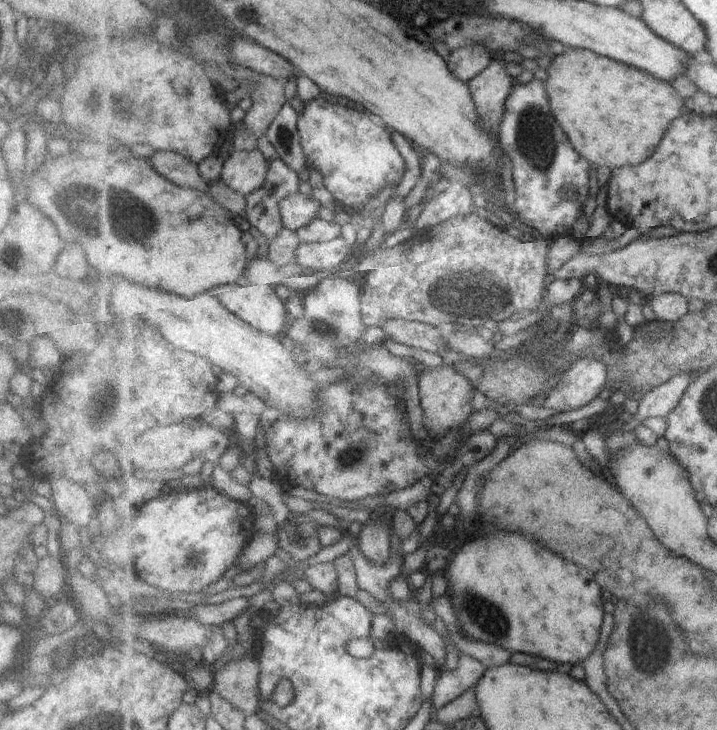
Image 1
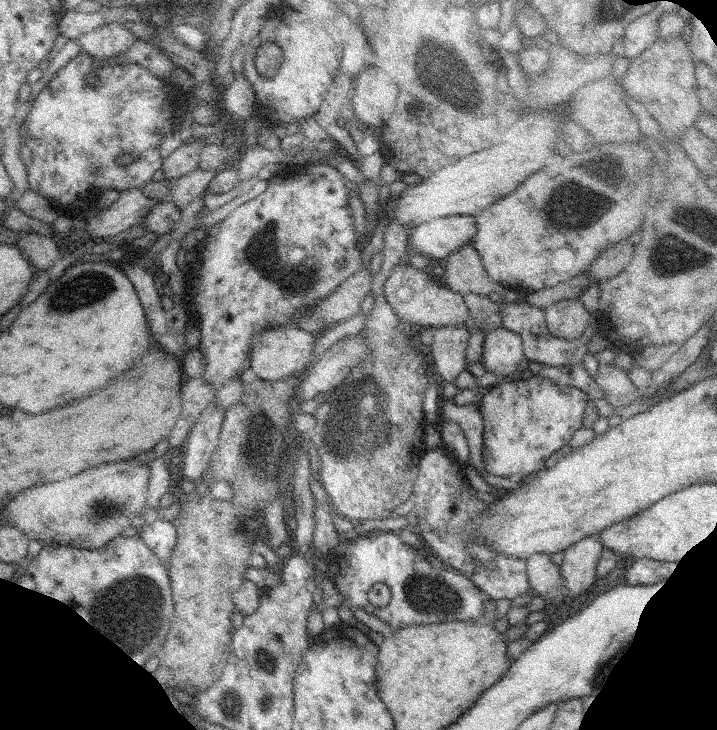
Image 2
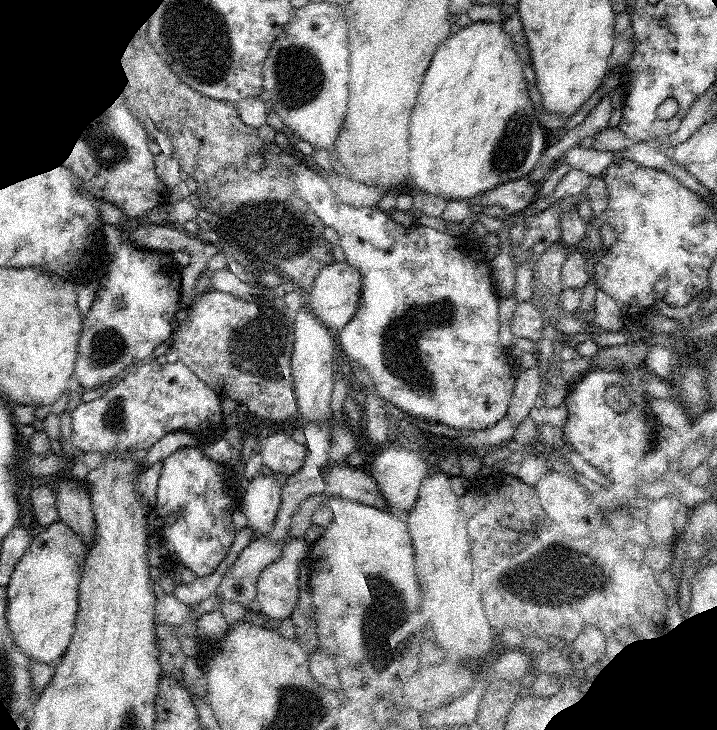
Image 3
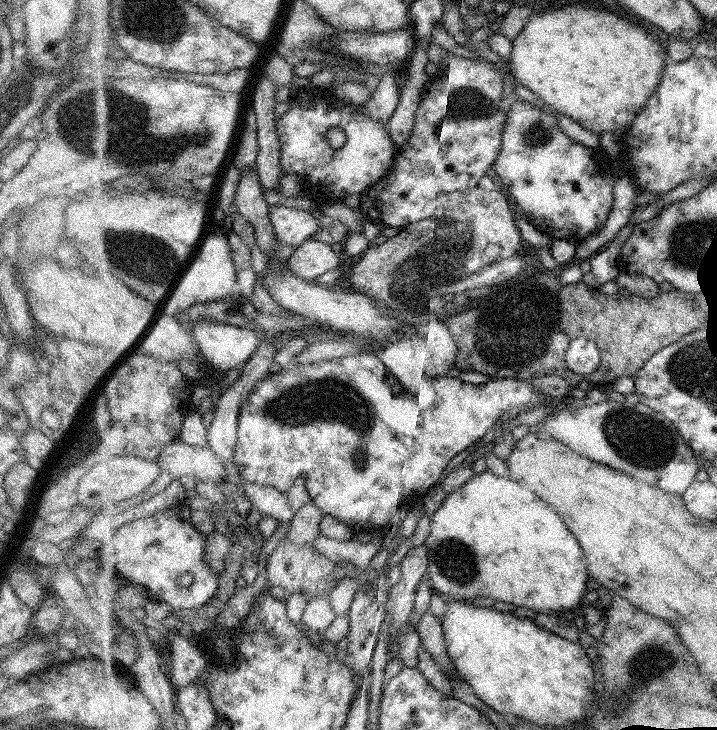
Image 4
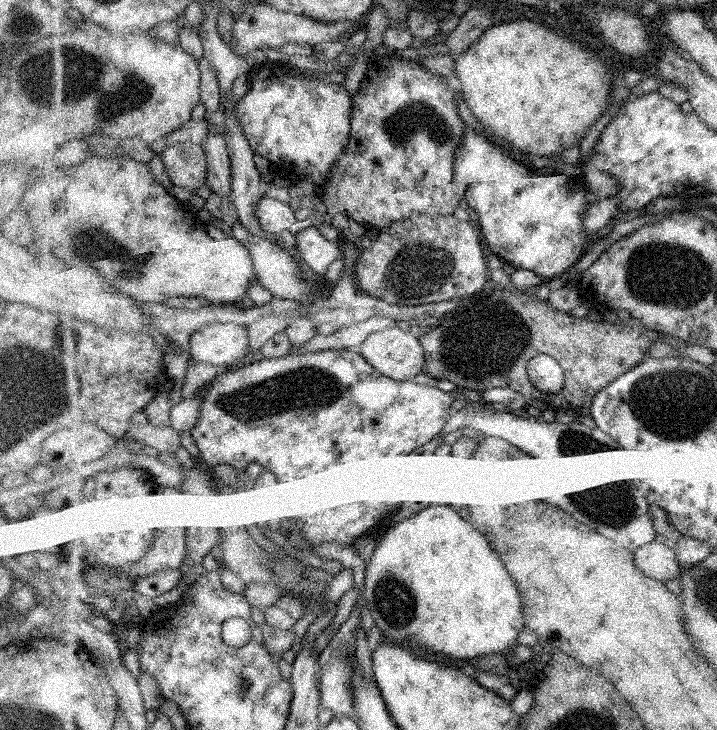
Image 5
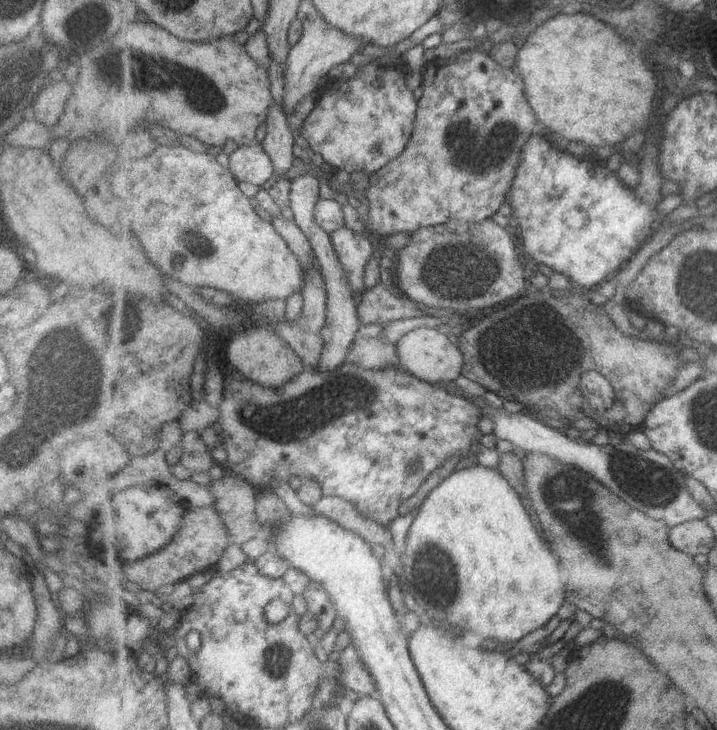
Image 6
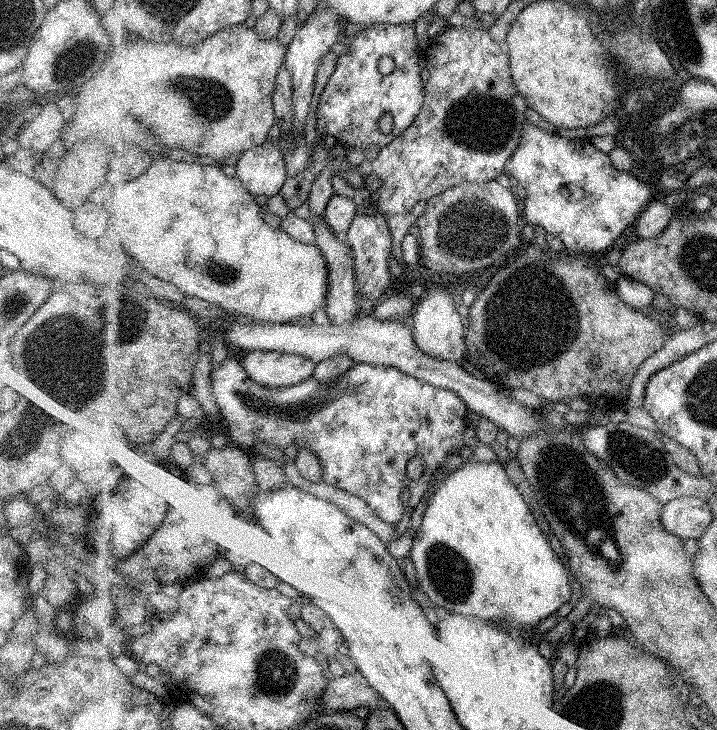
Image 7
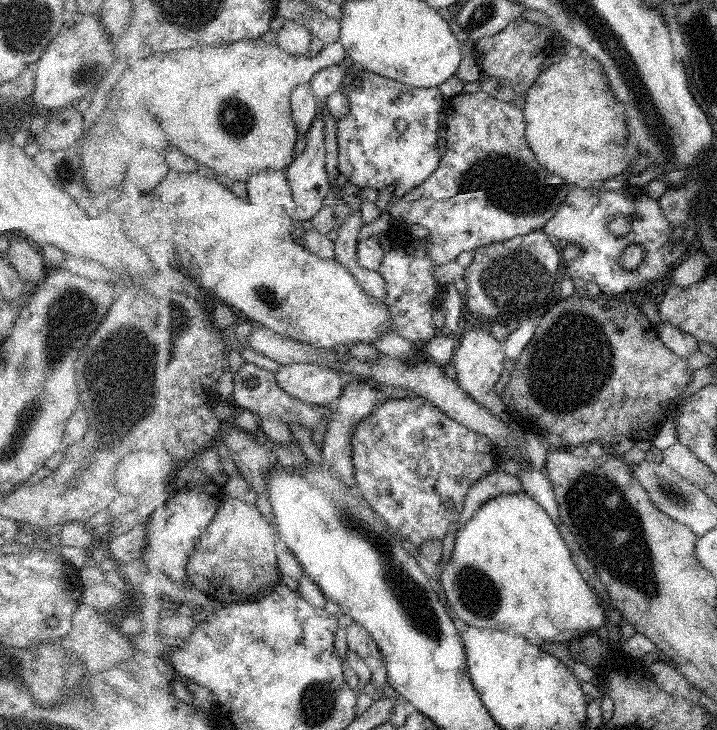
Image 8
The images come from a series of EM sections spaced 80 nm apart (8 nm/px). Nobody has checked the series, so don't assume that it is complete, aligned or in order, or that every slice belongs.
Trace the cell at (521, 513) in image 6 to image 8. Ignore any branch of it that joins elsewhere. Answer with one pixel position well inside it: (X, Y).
(509, 569)

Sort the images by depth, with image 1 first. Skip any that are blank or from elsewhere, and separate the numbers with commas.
1, 2, 3, 4, 5, 6, 7, 8

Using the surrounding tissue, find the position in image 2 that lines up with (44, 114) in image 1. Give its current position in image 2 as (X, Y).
(710, 181)

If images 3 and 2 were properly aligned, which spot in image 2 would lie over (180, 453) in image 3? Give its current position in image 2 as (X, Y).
(491, 466)

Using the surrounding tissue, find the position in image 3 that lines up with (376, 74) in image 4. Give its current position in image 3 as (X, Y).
(114, 514)

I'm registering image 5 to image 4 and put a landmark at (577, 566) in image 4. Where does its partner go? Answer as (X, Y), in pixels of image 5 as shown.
(518, 619)

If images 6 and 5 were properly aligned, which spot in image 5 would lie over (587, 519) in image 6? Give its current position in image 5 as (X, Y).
(540, 538)

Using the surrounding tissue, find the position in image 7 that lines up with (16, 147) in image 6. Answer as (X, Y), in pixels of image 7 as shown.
(1, 173)

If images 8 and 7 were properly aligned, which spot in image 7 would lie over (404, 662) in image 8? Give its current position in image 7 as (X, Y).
(363, 650)

